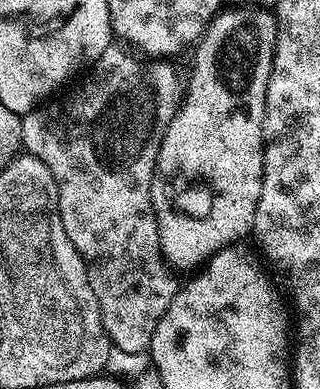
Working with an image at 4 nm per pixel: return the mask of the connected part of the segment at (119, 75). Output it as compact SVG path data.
M112 44L91 63L84 82L76 81L62 96L52 97L22 115L22 149L46 164L57 184L65 236L73 240L73 248L87 266L89 284L97 296L112 347L123 354L150 351L153 332L177 289L176 275L164 262L159 247L151 203L151 181L161 140L181 105L181 82L179 86L179 74L171 65L167 60L140 60L126 45Z

